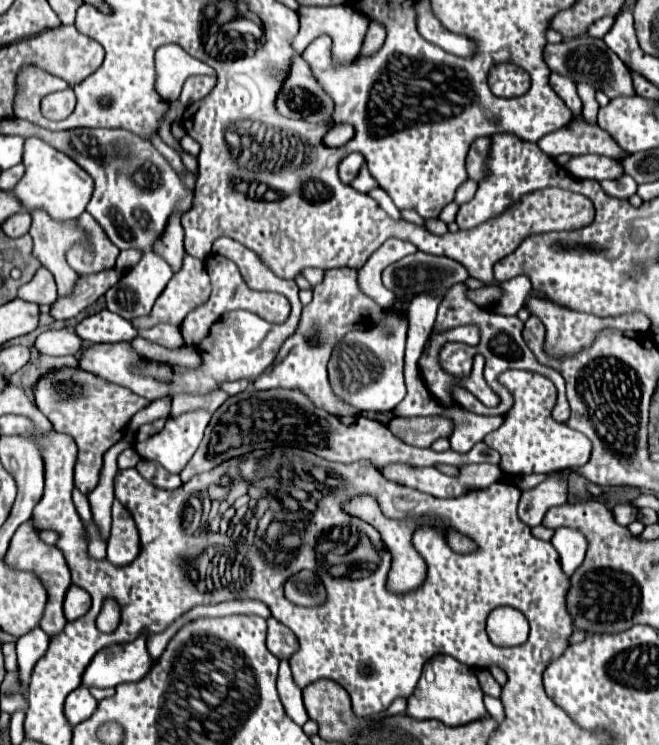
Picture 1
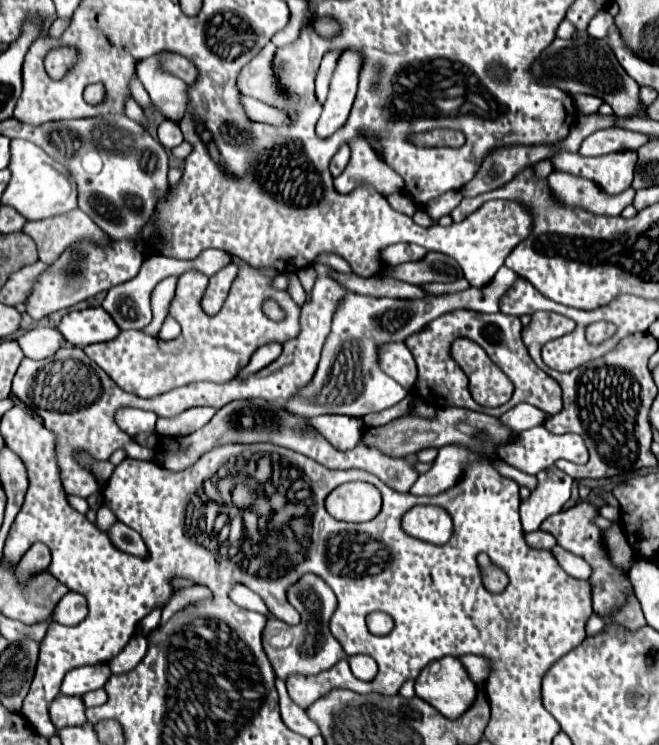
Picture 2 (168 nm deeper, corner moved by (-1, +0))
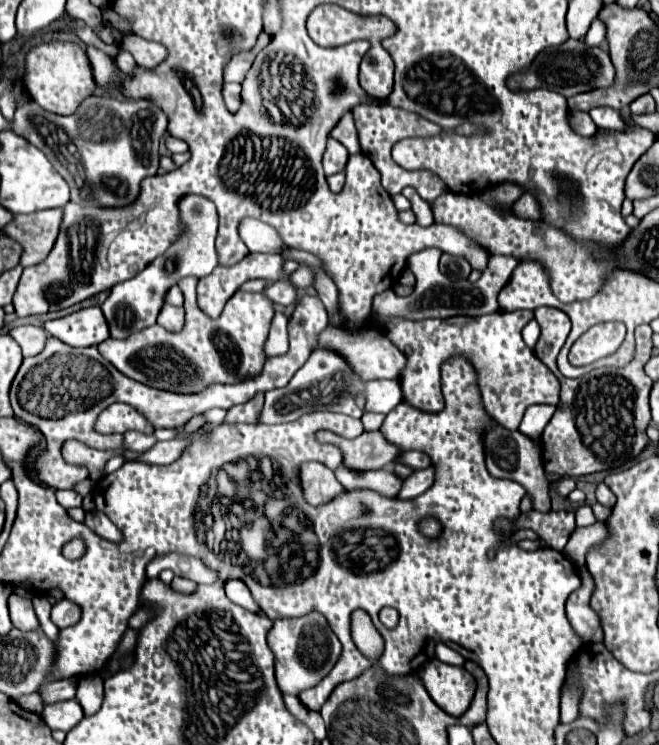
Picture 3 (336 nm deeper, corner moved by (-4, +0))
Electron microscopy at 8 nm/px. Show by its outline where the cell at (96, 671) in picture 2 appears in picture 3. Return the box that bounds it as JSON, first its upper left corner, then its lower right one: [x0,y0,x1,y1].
[41,678,77,704]

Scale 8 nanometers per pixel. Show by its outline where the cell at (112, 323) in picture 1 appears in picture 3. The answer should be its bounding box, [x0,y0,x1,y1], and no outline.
[43,306,109,346]

